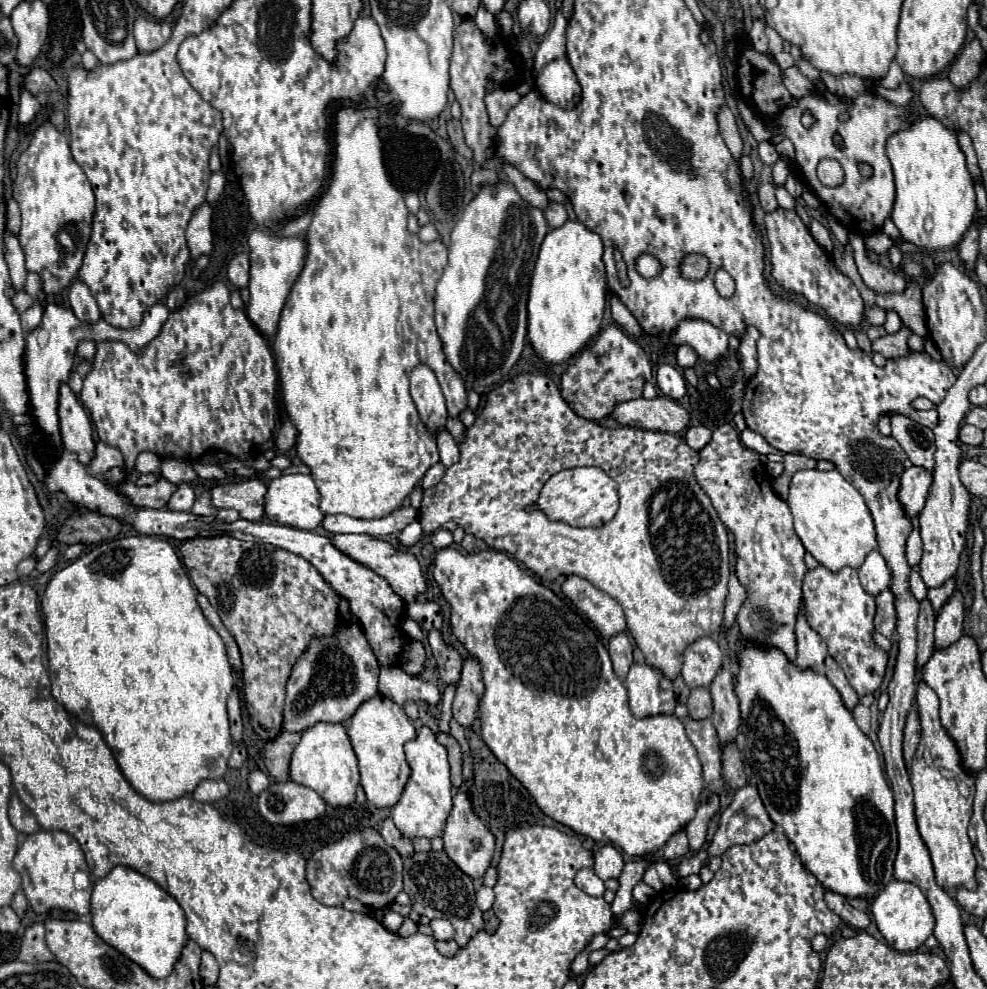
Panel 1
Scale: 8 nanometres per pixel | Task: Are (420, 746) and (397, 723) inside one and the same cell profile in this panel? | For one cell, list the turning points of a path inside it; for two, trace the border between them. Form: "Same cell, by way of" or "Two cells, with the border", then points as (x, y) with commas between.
Two cells, with the border (391, 809), (400, 800), (402, 792), (411, 776), (411, 768), (406, 760), (404, 746), (410, 740), (416, 738), (417, 729)

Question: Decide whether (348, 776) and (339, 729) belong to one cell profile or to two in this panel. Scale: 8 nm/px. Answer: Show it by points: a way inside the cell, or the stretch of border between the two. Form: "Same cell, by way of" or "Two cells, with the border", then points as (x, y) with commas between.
Same cell, by way of (343, 771)

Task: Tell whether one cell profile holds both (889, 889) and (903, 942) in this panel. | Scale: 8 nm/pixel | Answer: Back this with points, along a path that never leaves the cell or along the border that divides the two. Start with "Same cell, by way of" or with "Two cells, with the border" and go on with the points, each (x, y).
Same cell, by way of (909, 919), (901, 940)

